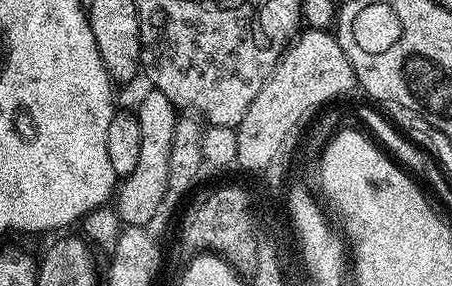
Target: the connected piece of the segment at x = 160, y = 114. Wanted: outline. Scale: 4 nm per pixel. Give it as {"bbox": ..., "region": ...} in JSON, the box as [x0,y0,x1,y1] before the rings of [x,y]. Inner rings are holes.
{"bbox":[115,88,179,227],"region":[[[155,88],[146,91],[141,103],[135,106],[140,129],[139,160],[135,164],[135,172],[128,174],[115,190],[115,209],[125,226],[148,227],[161,201],[169,194],[167,167],[171,165],[171,140],[175,137],[179,111],[167,96],[163,96],[163,92]]]}

